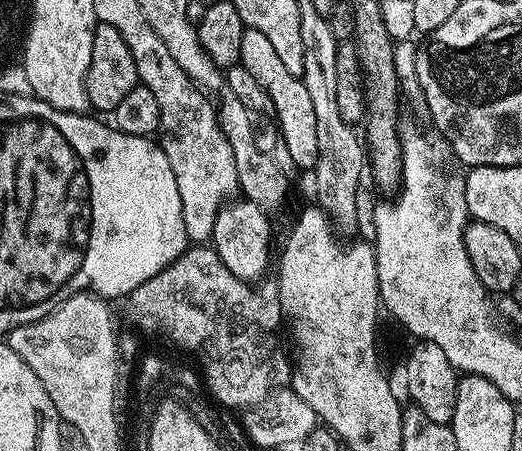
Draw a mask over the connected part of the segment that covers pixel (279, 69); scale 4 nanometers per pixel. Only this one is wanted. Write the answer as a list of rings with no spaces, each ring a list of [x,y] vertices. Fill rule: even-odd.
[[[252,27],[244,30],[241,37],[241,57],[239,63],[245,69],[249,69],[250,75],[255,78],[269,93],[269,101],[273,101],[273,119],[279,122],[278,138],[289,149],[289,155],[293,157],[296,168],[314,169],[317,165],[317,121],[313,114],[313,104],[302,79],[293,77],[289,69],[280,60],[273,44],[261,33]]]

